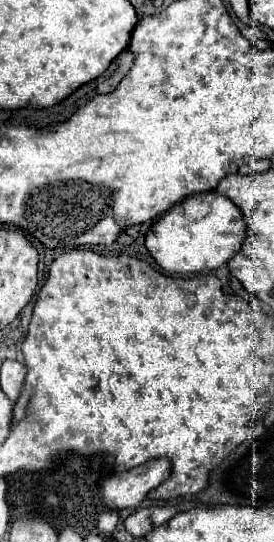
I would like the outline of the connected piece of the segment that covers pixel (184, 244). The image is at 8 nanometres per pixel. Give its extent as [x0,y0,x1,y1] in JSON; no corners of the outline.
[145,190,247,274]

